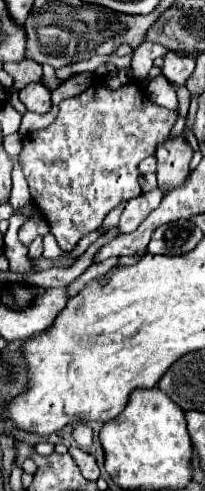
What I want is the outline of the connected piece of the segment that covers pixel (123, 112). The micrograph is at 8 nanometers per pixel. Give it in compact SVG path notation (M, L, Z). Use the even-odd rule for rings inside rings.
M97 78L79 96L61 100L59 114L51 126L35 130L23 138L19 160L31 190L33 204L43 212L61 250L71 250L81 236L97 230L111 208L115 208L121 200L131 200L141 194L137 182L137 164L143 158L155 154L157 144L167 140L175 120L177 112L153 104L139 84L125 84L117 90L111 90L103 78Z

